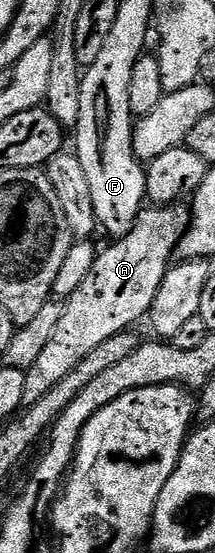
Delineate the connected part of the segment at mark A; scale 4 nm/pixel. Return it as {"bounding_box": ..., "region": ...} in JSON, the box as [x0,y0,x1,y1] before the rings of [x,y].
{"bounding_box":[25,203,191,401],"region":[[[175,203],[163,207],[146,207],[138,214],[138,221],[129,236],[115,240],[94,258],[95,270],[86,282],[65,302],[66,311],[56,327],[56,335],[40,351],[36,363],[25,370],[26,401],[41,400],[62,379],[69,375],[85,357],[92,355],[100,343],[112,335],[135,328],[138,320],[145,318],[154,306],[158,292],[172,268],[182,240],[190,230],[191,210],[185,204]]]}

